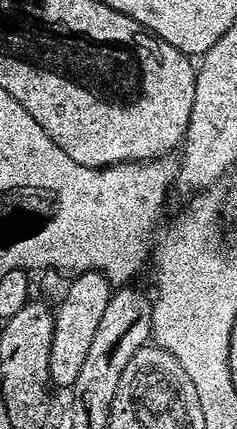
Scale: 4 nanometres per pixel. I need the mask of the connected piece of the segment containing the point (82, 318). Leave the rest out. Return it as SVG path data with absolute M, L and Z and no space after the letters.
M83 271L72 276L67 297L61 303L56 304L53 316L49 381L54 388L72 388L75 377L79 377L79 368L87 358L87 352L91 340L95 337L99 320L107 310L110 294L109 278L99 271Z

